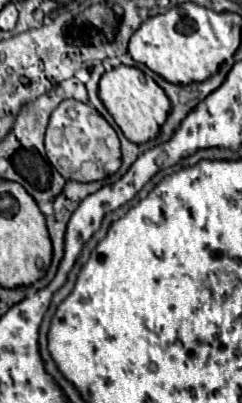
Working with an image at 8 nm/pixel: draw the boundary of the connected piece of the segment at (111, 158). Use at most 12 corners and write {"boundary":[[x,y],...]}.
{"boundary":[[64,100],[46,130],[62,176],[94,182],[120,168],[120,142],[94,106]]}

